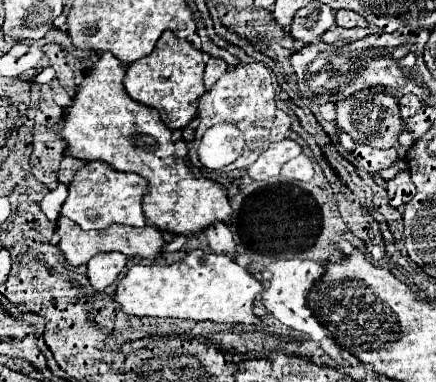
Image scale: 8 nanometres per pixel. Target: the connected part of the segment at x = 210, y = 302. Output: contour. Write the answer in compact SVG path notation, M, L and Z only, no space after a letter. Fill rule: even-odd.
M192 250L184 260L170 266L132 266L116 288L116 300L126 314L158 316L158 318L188 318L210 322L240 322L260 324L252 312L254 298L264 286L252 272L240 266L226 254Z

